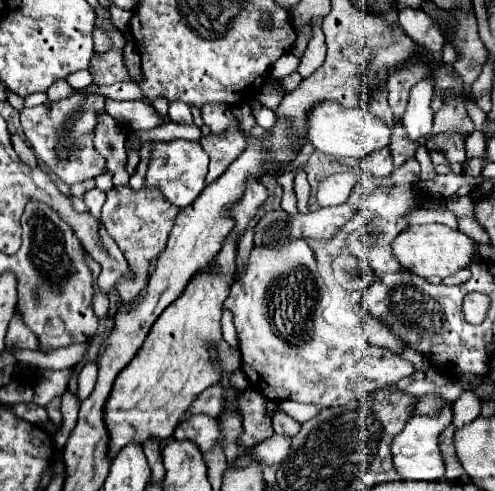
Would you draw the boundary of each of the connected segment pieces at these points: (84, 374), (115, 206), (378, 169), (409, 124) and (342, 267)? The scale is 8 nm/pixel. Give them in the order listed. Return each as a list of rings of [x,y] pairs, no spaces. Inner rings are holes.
[[[86,362],[86,366],[82,368],[80,376],[78,376],[78,400],[82,402],[86,396],[90,396],[90,392],[94,390],[96,384],[96,376],[98,376],[98,366],[96,362]]]
[[[122,186],[122,188],[112,188],[108,192],[106,204],[102,208],[102,222],[108,234],[116,240],[118,248],[124,252],[132,272],[132,276],[126,278],[126,282],[118,282],[118,290],[116,290],[126,308],[132,308],[134,302],[144,294],[148,282],[148,262],[152,258],[158,258],[160,252],[166,248],[168,234],[174,226],[174,218],[178,216],[178,212],[180,208],[166,202],[158,190],[134,192],[130,190],[130,186]]]
[[[388,148],[386,150],[380,150],[372,156],[366,158],[366,168],[374,174],[374,176],[388,176],[392,172],[392,158],[390,158],[390,152]]]
[[[424,78],[410,90],[410,98],[406,104],[406,112],[402,116],[402,124],[406,126],[408,136],[412,140],[424,138],[432,130],[432,116],[434,116],[434,112],[430,108],[432,90],[434,88],[432,88],[430,78]]]
[[[344,254],[338,256],[332,264],[334,268],[334,278],[336,282],[346,288],[348,292],[352,290],[366,290],[372,282],[374,282],[374,272],[370,268],[368,262],[352,256],[352,254]]]

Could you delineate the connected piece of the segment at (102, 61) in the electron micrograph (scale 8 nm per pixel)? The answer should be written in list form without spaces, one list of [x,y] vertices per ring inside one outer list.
[[[108,28],[108,38],[112,40],[112,48],[106,54],[92,54],[88,72],[92,74],[94,86],[110,86],[116,82],[130,80],[128,68],[124,64],[124,46],[126,40],[122,38],[118,28]]]

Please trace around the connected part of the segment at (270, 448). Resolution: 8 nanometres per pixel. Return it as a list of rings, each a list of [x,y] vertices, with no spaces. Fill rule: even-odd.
[[[274,434],[272,438],[268,438],[262,444],[254,446],[252,456],[254,456],[254,460],[268,462],[272,466],[272,464],[280,464],[282,458],[286,458],[288,450],[290,450],[290,438]]]

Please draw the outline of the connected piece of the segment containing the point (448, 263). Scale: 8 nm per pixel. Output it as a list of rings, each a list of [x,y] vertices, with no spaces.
[[[442,224],[410,226],[408,230],[404,230],[402,234],[398,234],[394,238],[392,248],[394,248],[394,254],[396,254],[398,262],[406,270],[410,270],[412,274],[418,274],[422,278],[452,276],[460,268],[468,268],[476,260],[476,240],[472,240],[470,236],[466,236],[458,230],[442,226]]]

